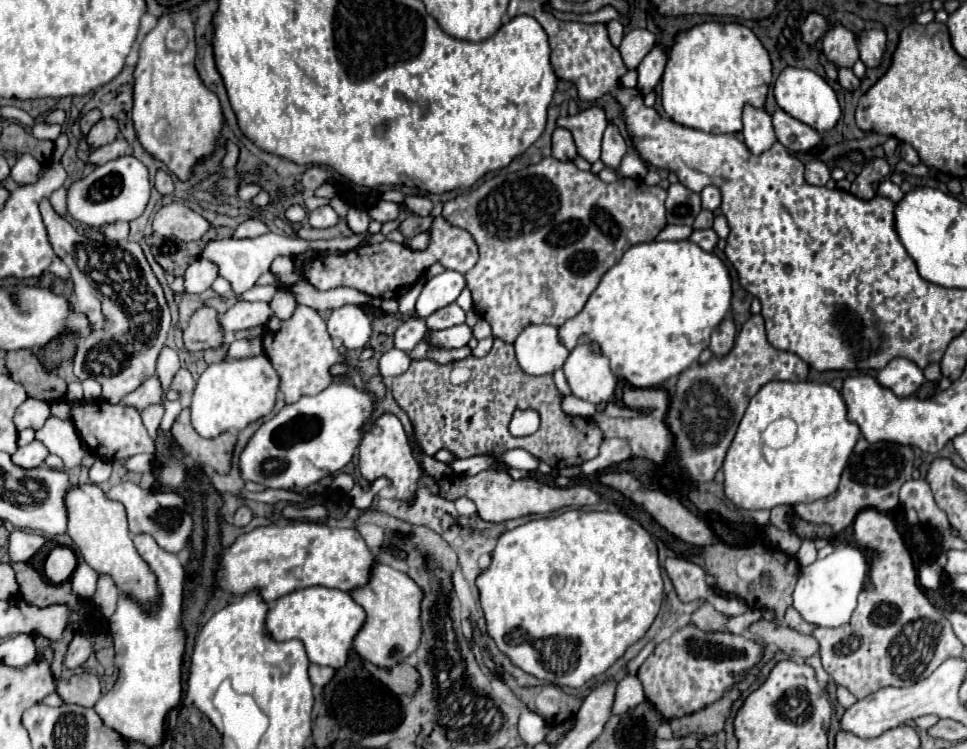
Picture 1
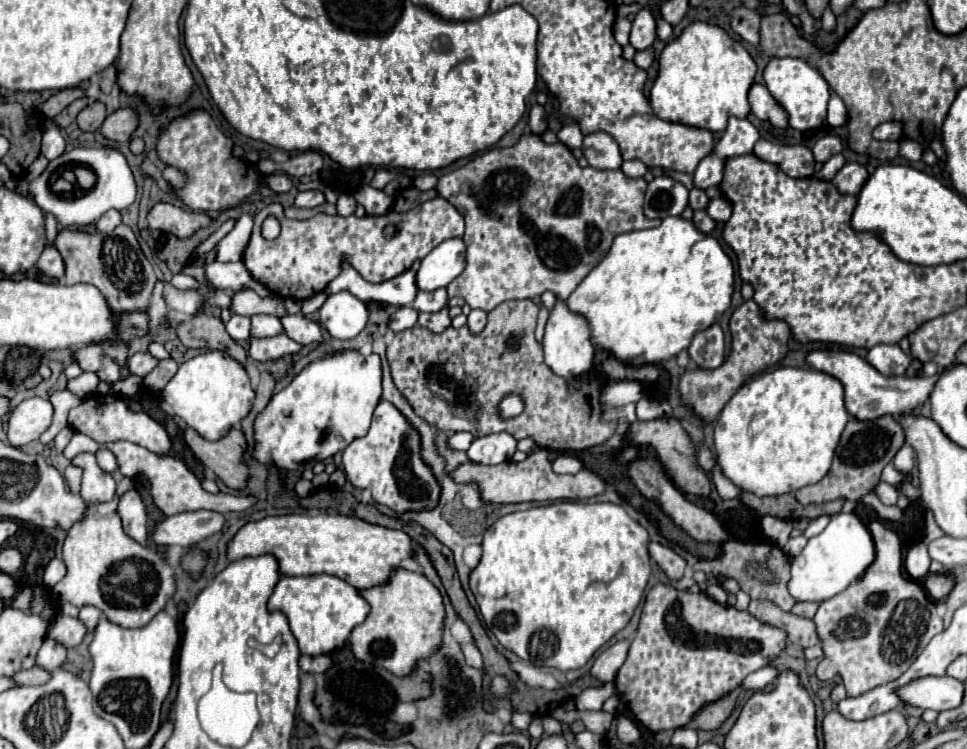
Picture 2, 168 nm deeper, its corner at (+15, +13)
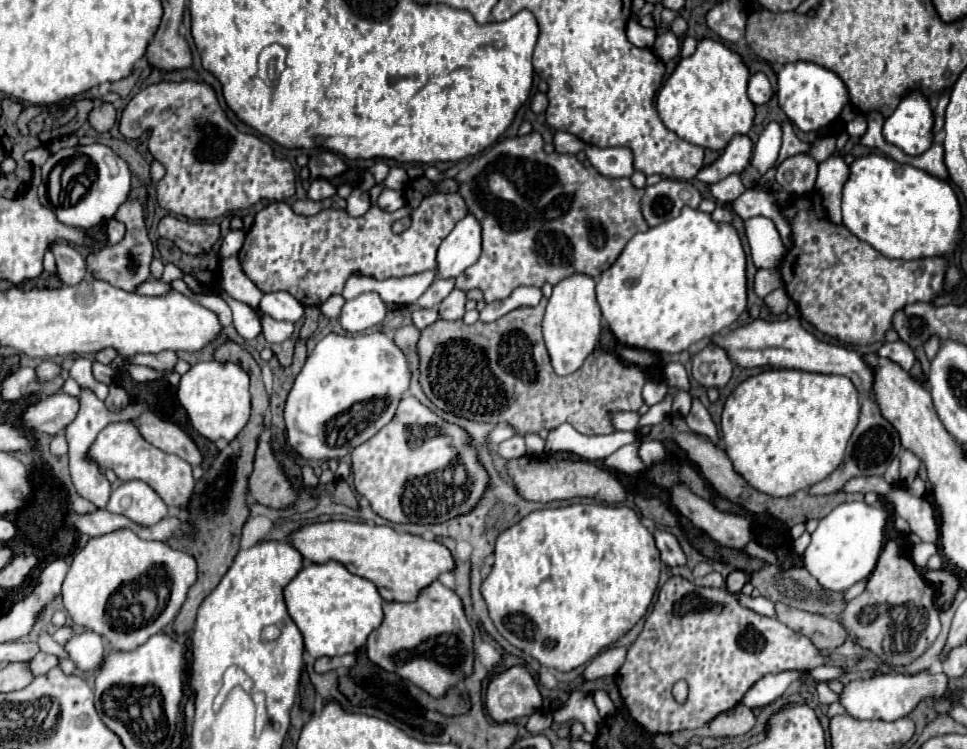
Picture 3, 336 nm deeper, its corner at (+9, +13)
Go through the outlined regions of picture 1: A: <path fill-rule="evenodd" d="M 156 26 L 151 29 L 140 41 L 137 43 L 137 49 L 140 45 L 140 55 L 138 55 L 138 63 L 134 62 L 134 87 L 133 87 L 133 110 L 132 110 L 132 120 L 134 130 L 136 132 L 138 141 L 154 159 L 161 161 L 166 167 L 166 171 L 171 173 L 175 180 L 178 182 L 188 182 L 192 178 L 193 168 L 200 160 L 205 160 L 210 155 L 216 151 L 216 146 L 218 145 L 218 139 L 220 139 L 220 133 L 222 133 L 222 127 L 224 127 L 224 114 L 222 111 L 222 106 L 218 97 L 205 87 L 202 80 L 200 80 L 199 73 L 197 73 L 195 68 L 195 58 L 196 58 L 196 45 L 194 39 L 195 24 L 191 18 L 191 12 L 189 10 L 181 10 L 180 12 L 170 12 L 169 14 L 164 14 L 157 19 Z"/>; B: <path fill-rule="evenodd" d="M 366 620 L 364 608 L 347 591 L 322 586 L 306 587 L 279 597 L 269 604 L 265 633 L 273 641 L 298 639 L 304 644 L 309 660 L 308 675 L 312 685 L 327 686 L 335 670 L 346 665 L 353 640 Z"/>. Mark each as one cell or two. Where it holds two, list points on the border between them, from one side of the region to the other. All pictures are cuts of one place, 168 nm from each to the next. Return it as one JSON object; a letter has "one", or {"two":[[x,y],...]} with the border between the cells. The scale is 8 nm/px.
{"A":"one","B":{"two":[[309,664],[326,665],[334,670]]}}

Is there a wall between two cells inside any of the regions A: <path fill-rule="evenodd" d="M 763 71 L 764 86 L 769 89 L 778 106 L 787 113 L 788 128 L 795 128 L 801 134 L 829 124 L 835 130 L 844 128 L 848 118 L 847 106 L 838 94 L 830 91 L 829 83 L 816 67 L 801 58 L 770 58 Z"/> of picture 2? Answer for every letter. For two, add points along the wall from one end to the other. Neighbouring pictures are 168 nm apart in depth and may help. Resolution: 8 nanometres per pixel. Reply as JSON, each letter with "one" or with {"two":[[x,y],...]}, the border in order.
{"A":{"two":[[830,91],[826,102],[825,122]]}}

